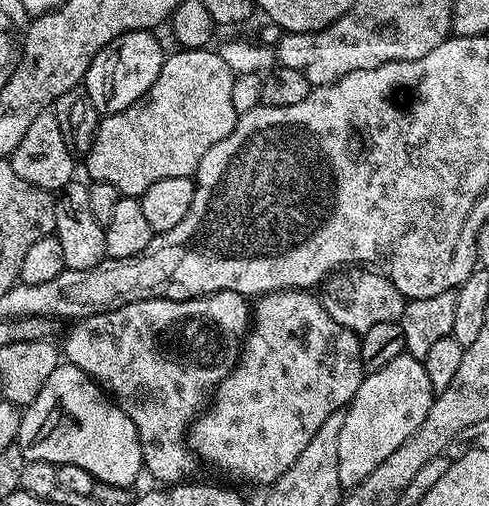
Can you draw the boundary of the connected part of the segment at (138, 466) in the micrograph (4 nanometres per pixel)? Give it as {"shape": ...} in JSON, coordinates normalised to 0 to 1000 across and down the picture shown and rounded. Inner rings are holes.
{"shape":[[[137,713],[102,737],[86,777],[47,806],[37,881],[51,909],[160,919],[190,939],[198,957],[221,962],[262,962],[294,931],[290,879],[274,832],[258,824],[196,751]]]}

